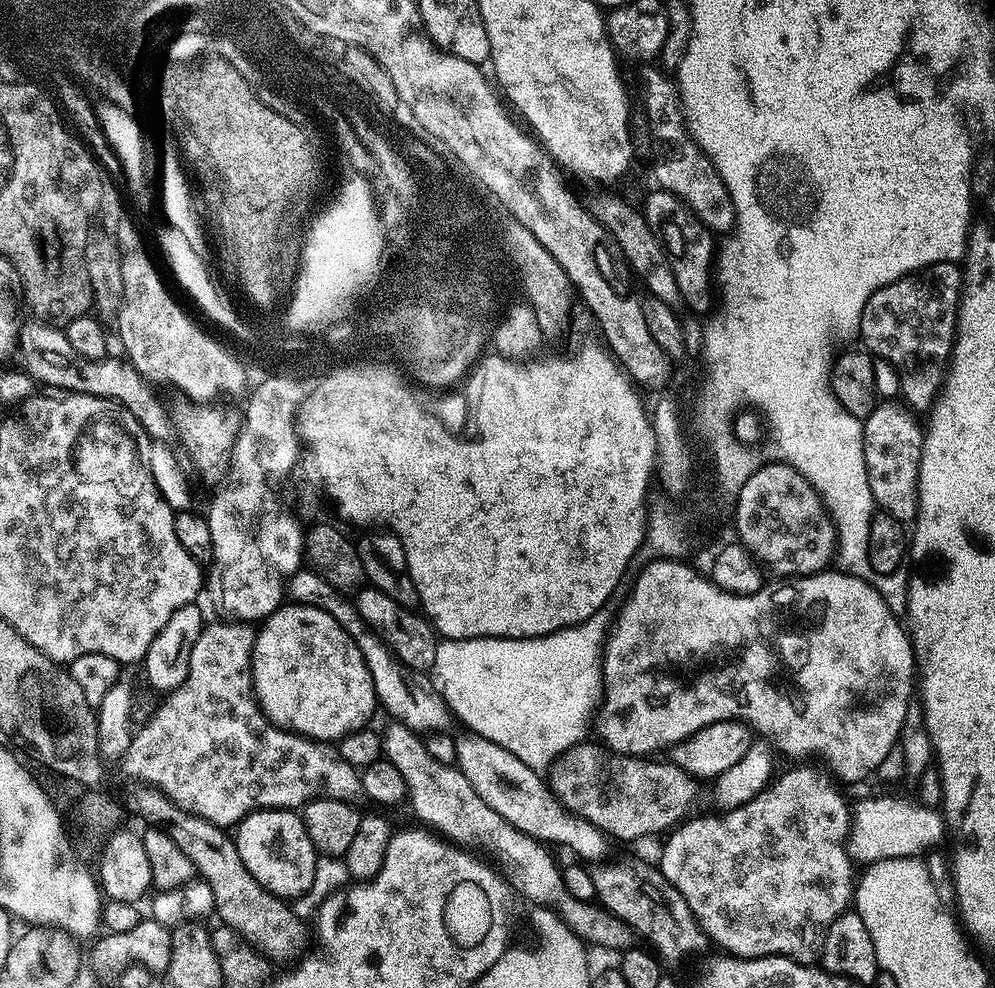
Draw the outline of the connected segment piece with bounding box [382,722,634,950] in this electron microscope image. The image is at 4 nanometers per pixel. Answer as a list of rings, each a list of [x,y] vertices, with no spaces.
[[[395,722],[389,725],[389,728],[383,729],[382,732],[383,755],[394,766],[398,766],[402,778],[406,778],[407,803],[412,804],[418,819],[425,820],[420,822],[425,825],[433,824],[428,825],[433,829],[441,828],[436,830],[457,845],[477,844],[481,853],[489,852],[505,881],[515,891],[517,888],[526,899],[533,900],[533,905],[551,908],[566,922],[573,934],[589,945],[621,950],[633,947],[634,929],[631,925],[599,903],[576,898],[575,894],[566,888],[561,865],[556,865],[555,858],[548,853],[551,851],[541,841],[522,834],[522,830],[502,818],[498,810],[492,810],[478,794],[476,785],[468,781],[467,775],[461,769],[459,772],[459,767],[438,762],[438,758],[430,754],[427,743],[411,728]]]

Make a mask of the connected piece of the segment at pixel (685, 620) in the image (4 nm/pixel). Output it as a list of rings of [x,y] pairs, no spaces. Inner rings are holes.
[[[655,559],[645,563],[632,584],[632,593],[620,610],[611,627],[604,647],[604,695],[602,712],[609,716],[608,724],[617,728],[616,740],[621,749],[632,754],[656,754],[660,746],[679,743],[693,736],[707,724],[720,720],[739,720],[747,724],[757,737],[763,738],[777,753],[784,756],[797,756],[804,762],[807,756],[820,756],[820,760],[837,781],[844,784],[868,780],[876,776],[878,766],[882,766],[886,754],[896,747],[903,728],[903,718],[914,700],[914,669],[916,657],[912,641],[901,617],[888,609],[884,595],[873,584],[862,578],[851,576],[843,570],[812,572],[808,576],[785,579],[777,588],[765,586],[749,596],[735,596],[722,590],[707,575],[695,572],[688,562],[679,559]]]

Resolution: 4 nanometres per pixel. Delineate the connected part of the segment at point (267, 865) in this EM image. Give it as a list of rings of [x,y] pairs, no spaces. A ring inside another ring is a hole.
[[[261,808],[235,825],[234,839],[246,870],[263,888],[281,898],[300,898],[310,890],[318,853],[306,834],[303,815],[286,808]]]

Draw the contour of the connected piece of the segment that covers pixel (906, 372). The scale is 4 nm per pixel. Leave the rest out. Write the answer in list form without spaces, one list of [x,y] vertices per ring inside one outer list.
[[[955,263],[951,264],[931,264],[925,268],[918,268],[909,271],[908,275],[900,276],[894,282],[882,285],[877,292],[872,293],[872,297],[866,302],[866,306],[862,310],[862,318],[860,319],[859,339],[864,339],[863,347],[871,352],[873,357],[879,358],[881,361],[889,360],[894,367],[900,371],[900,392],[903,403],[913,410],[931,409],[932,401],[936,399],[936,394],[940,390],[941,384],[944,383],[944,373],[948,366],[948,361],[952,355],[952,344],[956,341],[956,309],[960,307],[960,290],[962,287],[962,272]]]

